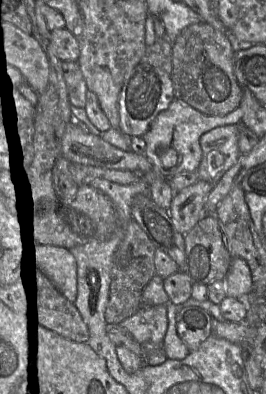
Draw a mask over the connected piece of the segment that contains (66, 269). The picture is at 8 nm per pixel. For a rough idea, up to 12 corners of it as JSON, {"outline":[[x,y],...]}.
{"outline":[[45,246],[47,274],[71,302],[77,261],[65,247]]}

